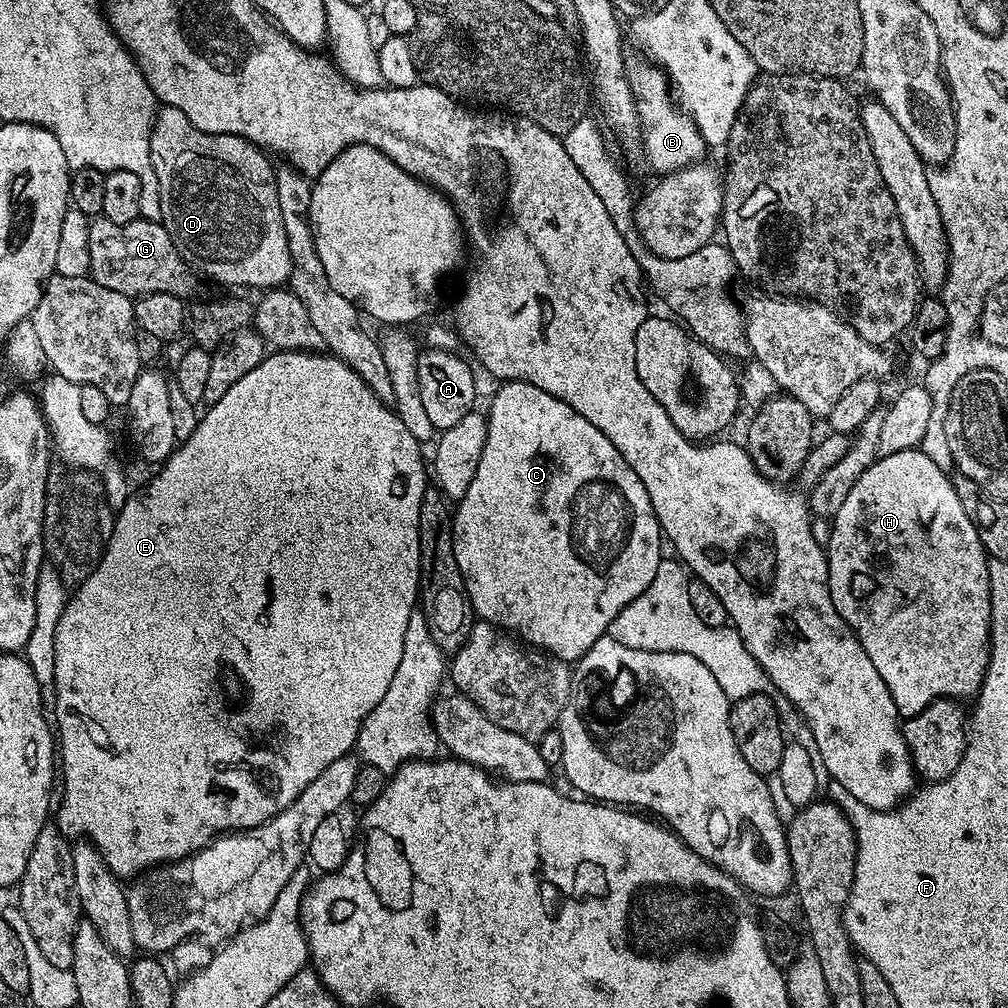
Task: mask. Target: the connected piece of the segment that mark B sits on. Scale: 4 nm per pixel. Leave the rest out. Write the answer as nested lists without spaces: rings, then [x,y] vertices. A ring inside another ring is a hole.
[[[636,64],[628,68],[628,81],[636,99],[642,141],[644,140],[645,162],[656,174],[677,172],[680,168],[701,163],[705,159],[706,145],[698,126],[674,99],[667,75],[659,67],[648,64]]]

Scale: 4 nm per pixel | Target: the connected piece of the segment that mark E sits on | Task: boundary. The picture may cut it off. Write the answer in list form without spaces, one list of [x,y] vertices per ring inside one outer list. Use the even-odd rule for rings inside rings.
[[[276,350],[276,351],[273,351],[273,352],[272,352],[272,353],[271,353],[271,354],[268,354],[268,355],[265,355],[265,358],[264,358],[264,360],[263,360],[263,361],[262,361],[262,362],[258,362],[258,366],[254,366],[254,370],[250,370],[250,374],[245,374],[245,376],[244,376],[244,377],[243,377],[243,378],[241,378],[241,380],[239,380],[239,382],[234,382],[234,386],[230,386],[230,390],[226,390],[226,394],[222,394],[222,398],[218,398],[218,402],[214,402],[214,403],[213,403],[213,404],[210,404],[210,405],[207,405],[207,408],[206,408],[206,411],[205,411],[205,412],[204,412],[204,413],[203,413],[203,415],[201,415],[201,418],[200,418],[200,421],[199,421],[199,422],[198,422],[198,426],[197,426],[197,427],[196,427],[196,429],[195,429],[195,430],[194,430],[194,434],[190,434],[190,438],[186,438],[186,439],[185,439],[185,440],[181,440],[181,441],[179,441],[179,444],[178,444],[178,446],[176,446],[176,447],[175,447],[175,448],[174,448],[174,449],[173,449],[173,451],[172,451],[172,455],[171,455],[171,456],[169,456],[169,457],[168,457],[168,459],[167,459],[167,460],[165,460],[165,461],[164,461],[164,463],[161,463],[161,464],[160,464],[160,465],[159,465],[159,468],[158,468],[158,470],[160,470],[160,473],[158,473],[158,474],[157,474],[157,476],[156,476],[156,477],[154,477],[154,478],[153,478],[153,480],[152,480],[152,481],[150,481],[150,482],[149,482],[149,484],[148,484],[148,485],[146,485],[146,486],[145,486],[145,488],[144,488],[144,492],[140,492],[140,493],[138,493],[138,494],[137,494],[137,496],[132,496],[132,497],[130,497],[130,498],[129,498],[129,500],[128,500],[128,501],[126,501],[126,502],[125,502],[125,504],[124,504],[124,505],[122,505],[122,506],[121,506],[121,508],[118,508],[118,511],[117,511],[117,512],[116,512],[116,513],[115,513],[115,518],[116,518],[116,521],[115,521],[115,522],[114,522],[114,526],[113,526],[113,527],[112,527],[112,533],[111,533],[111,534],[110,534],[110,542],[109,542],[109,543],[108,543],[108,545],[107,545],[107,546],[106,546],[106,550],[105,550],[105,551],[104,551],[104,557],[103,557],[103,558],[101,558],[101,559],[100,559],[100,561],[99,561],[99,562],[98,562],[98,566],[97,566],[97,567],[96,567],[96,569],[95,569],[95,570],[93,570],[93,572],[92,572],[92,573],[91,573],[91,574],[89,574],[89,575],[88,575],[88,577],[87,577],[87,578],[86,578],[86,579],[84,579],[84,580],[83,580],[83,582],[82,582],[82,583],[81,583],[81,584],[79,584],[79,586],[78,586],[78,587],[77,587],[77,588],[76,588],[76,589],[75,589],[75,591],[73,591],[73,592],[72,592],[72,593],[71,593],[71,595],[69,595],[69,598],[68,598],[68,602],[67,602],[67,604],[65,604],[65,605],[64,605],[64,609],[63,609],[63,610],[62,610],[62,618],[58,618],[58,630],[57,630],[57,631],[56,631],[56,633],[55,633],[55,634],[54,634],[54,693],[55,693],[55,692],[56,692],[56,720],[55,720],[55,716],[54,716],[54,732],[55,732],[55,735],[56,735],[56,736],[57,736],[57,737],[58,737],[58,764],[59,764],[59,767],[60,767],[60,764],[61,764],[61,766],[62,766],[62,767],[64,767],[64,797],[62,797],[62,798],[61,798],[61,800],[60,800],[60,797],[59,797],[59,800],[58,800],[58,802],[59,802],[59,804],[60,804],[60,802],[61,802],[61,804],[60,804],[60,806],[61,806],[61,807],[60,807],[60,808],[59,808],[59,810],[58,810],[58,812],[57,812],[57,814],[56,814],[56,811],[55,811],[55,814],[54,814],[54,822],[55,822],[55,824],[56,824],[56,826],[57,826],[57,828],[58,828],[58,829],[59,829],[59,831],[60,831],[60,833],[61,833],[61,834],[63,834],[63,835],[64,835],[64,836],[65,836],[65,837],[67,837],[67,838],[68,838],[68,839],[69,839],[69,840],[80,840],[80,839],[83,839],[83,838],[84,838],[84,837],[85,837],[85,834],[84,834],[84,832],[88,832],[88,834],[86,834],[86,836],[87,836],[87,839],[88,839],[88,840],[89,840],[89,841],[92,841],[92,842],[100,842],[100,851],[101,851],[101,854],[102,854],[102,856],[103,856],[103,858],[104,858],[104,860],[105,860],[105,862],[106,862],[106,866],[108,866],[108,867],[109,867],[109,870],[111,870],[111,871],[112,871],[112,872],[113,872],[113,874],[114,874],[114,875],[115,875],[115,876],[117,876],[117,877],[119,877],[119,878],[125,878],[125,876],[128,876],[128,877],[127,877],[127,878],[135,878],[135,877],[137,877],[137,876],[139,876],[139,875],[141,875],[141,873],[143,873],[143,872],[144,872],[144,871],[145,871],[145,870],[147,870],[147,869],[150,869],[150,868],[154,868],[154,867],[156,867],[156,865],[157,865],[157,864],[167,864],[167,863],[168,863],[168,861],[170,861],[170,860],[180,860],[180,859],[181,859],[181,858],[183,858],[183,856],[191,856],[191,855],[192,855],[192,853],[193,853],[193,852],[201,852],[201,850],[203,850],[203,849],[204,849],[204,848],[207,848],[207,847],[208,847],[208,845],[209,845],[209,844],[211,844],[211,843],[212,843],[212,841],[213,841],[213,840],[215,840],[215,839],[216,839],[216,837],[217,837],[217,836],[219,836],[219,835],[221,835],[221,834],[228,834],[228,833],[231,833],[231,832],[232,832],[232,831],[233,831],[233,830],[247,830],[247,829],[250,829],[250,828],[256,828],[256,827],[258,827],[258,826],[259,826],[259,824],[264,824],[264,823],[266,823],[266,822],[267,822],[267,821],[268,821],[268,820],[269,820],[269,819],[270,819],[270,818],[274,818],[274,817],[275,817],[275,816],[276,816],[276,815],[278,815],[278,813],[279,813],[279,812],[281,812],[281,811],[282,811],[282,810],[286,810],[286,806],[290,806],[290,802],[294,802],[294,798],[298,798],[298,794],[302,794],[302,790],[306,790],[306,786],[310,786],[310,782],[314,782],[314,778],[318,778],[318,774],[322,774],[322,770],[326,770],[326,766],[330,766],[330,762],[334,762],[334,761],[335,761],[335,760],[337,760],[337,759],[338,759],[338,758],[342,758],[342,757],[343,757],[343,756],[346,756],[346,755],[349,755],[349,753],[351,753],[351,752],[352,752],[352,751],[353,751],[353,749],[355,749],[355,748],[356,748],[356,747],[357,747],[357,740],[358,740],[358,738],[359,738],[359,730],[360,730],[360,728],[362,728],[362,727],[363,727],[363,726],[364,726],[364,720],[365,720],[365,719],[366,719],[366,717],[367,717],[367,716],[368,716],[368,715],[369,715],[369,714],[370,714],[370,712],[371,712],[371,711],[372,711],[372,708],[374,708],[374,707],[376,707],[376,706],[378,706],[378,704],[379,704],[379,703],[380,703],[380,702],[381,702],[381,700],[382,700],[382,698],[384,698],[384,697],[385,697],[385,695],[386,695],[386,690],[388,690],[388,689],[389,689],[389,687],[390,687],[390,682],[392,682],[392,681],[393,681],[393,679],[394,679],[394,674],[395,674],[395,673],[397,673],[397,669],[398,669],[398,664],[399,664],[399,663],[400,663],[400,661],[401,661],[401,660],[402,660],[402,648],[403,648],[403,643],[404,643],[404,641],[405,641],[405,633],[406,633],[406,626],[407,626],[407,625],[409,625],[409,619],[410,619],[410,614],[411,614],[411,612],[412,612],[412,611],[414,611],[414,610],[416,610],[416,609],[417,609],[417,608],[418,608],[418,597],[419,597],[419,595],[420,595],[420,539],[419,539],[419,538],[418,538],[418,530],[419,530],[419,529],[420,529],[420,507],[421,507],[421,506],[422,506],[422,498],[423,498],[423,497],[424,497],[424,494],[425,494],[425,492],[427,492],[427,491],[428,491],[428,489],[429,489],[429,487],[430,487],[430,472],[429,472],[429,469],[428,469],[428,468],[427,468],[427,467],[426,467],[426,456],[425,456],[425,460],[424,460],[424,452],[423,452],[423,450],[422,450],[422,449],[420,449],[420,448],[423,448],[423,447],[422,447],[422,444],[421,444],[421,441],[418,441],[418,440],[416,440],[416,439],[415,439],[415,438],[414,438],[414,434],[410,434],[410,430],[406,430],[406,426],[402,426],[402,418],[398,418],[398,417],[397,417],[397,416],[396,416],[396,413],[395,413],[395,411],[393,411],[393,409],[392,409],[392,408],[391,408],[391,407],[389,407],[389,405],[386,405],[386,404],[383,404],[383,403],[382,403],[382,402],[381,402],[381,401],[380,401],[380,400],[379,400],[379,398],[377,398],[377,397],[376,397],[376,395],[375,395],[375,394],[374,394],[374,390],[370,390],[370,386],[366,386],[366,382],[362,382],[362,378],[358,378],[358,374],[354,374],[354,370],[350,370],[350,366],[346,366],[346,362],[342,362],[342,361],[341,361],[341,360],[339,360],[339,358],[338,358],[338,357],[337,357],[337,356],[333,356],[333,355],[331,355],[331,354],[321,354],[321,353],[320,353],[320,352],[281,352],[281,351],[279,351],[279,350]]]

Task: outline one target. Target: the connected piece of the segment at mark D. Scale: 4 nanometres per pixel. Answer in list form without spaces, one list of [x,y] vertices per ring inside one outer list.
[[[163,105],[157,111],[157,118],[152,126],[150,150],[151,166],[158,179],[159,204],[162,206],[160,222],[164,225],[167,233],[170,234],[175,248],[182,254],[183,260],[188,263],[190,268],[220,284],[250,286],[260,288],[259,290],[281,287],[291,279],[293,260],[290,258],[289,242],[287,241],[286,229],[283,227],[282,212],[279,207],[276,171],[273,164],[271,165],[269,162],[271,160],[269,155],[263,149],[240,136],[206,134],[205,131],[198,130],[186,117],[186,114],[182,114],[182,110]]]

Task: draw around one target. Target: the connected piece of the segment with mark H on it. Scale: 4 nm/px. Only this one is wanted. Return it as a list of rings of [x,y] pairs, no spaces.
[[[920,448],[902,450],[898,454],[880,456],[865,472],[854,486],[850,486],[850,494],[846,494],[846,502],[842,502],[838,514],[831,517],[832,533],[826,545],[828,557],[828,589],[830,598],[844,619],[849,630],[858,638],[862,650],[874,662],[874,670],[882,674],[882,682],[886,682],[886,690],[890,690],[890,698],[894,698],[894,706],[901,717],[907,718],[926,710],[930,702],[953,699],[963,701],[963,696],[975,697],[984,684],[984,671],[988,668],[988,650],[992,619],[990,618],[990,590],[988,589],[988,561],[982,542],[978,538],[978,530],[970,518],[966,518],[966,510],[962,510],[962,502],[958,502],[958,494],[954,490],[949,473],[934,464],[921,452]]]

